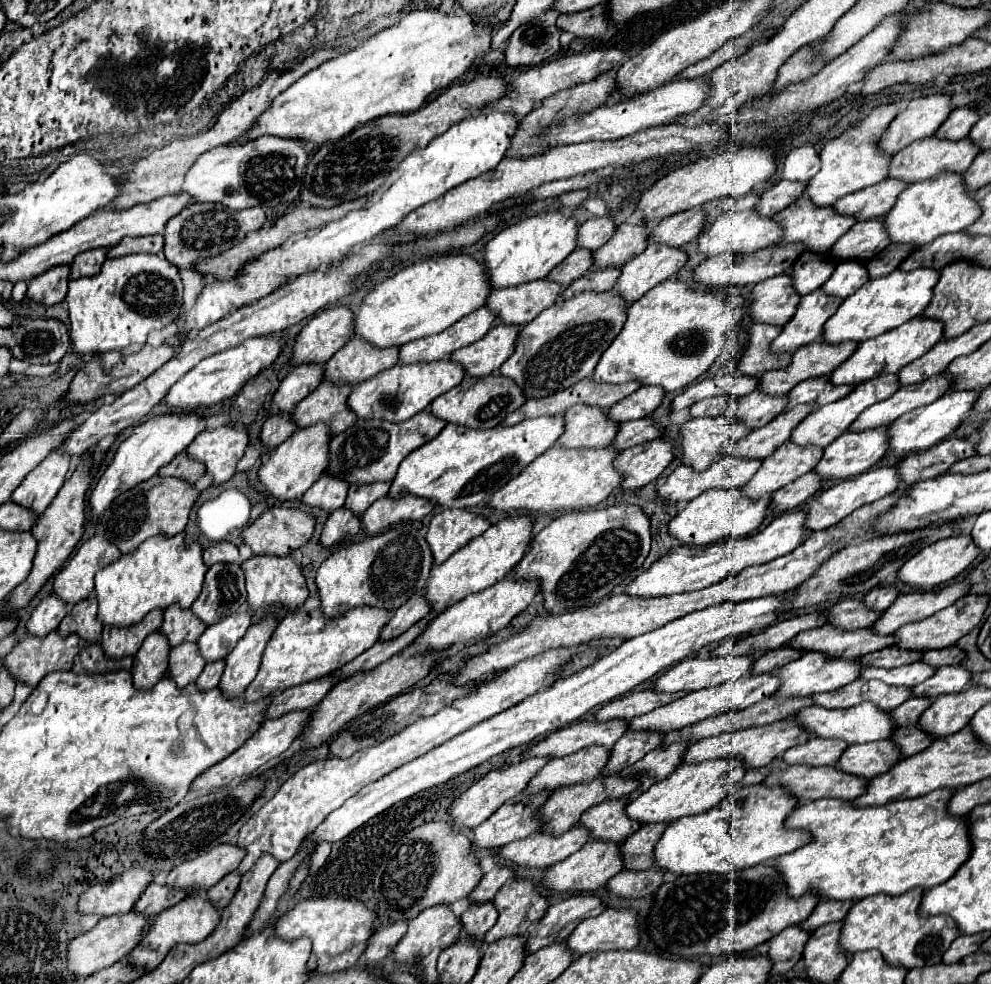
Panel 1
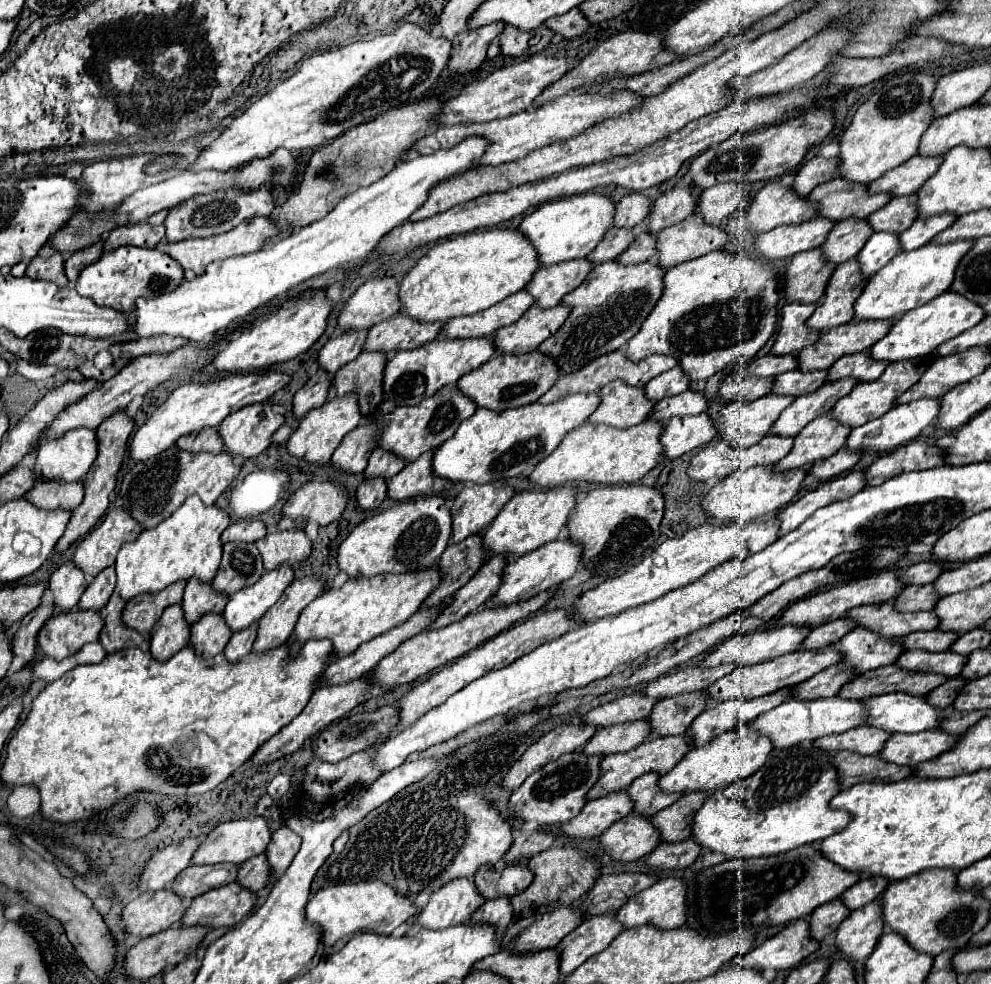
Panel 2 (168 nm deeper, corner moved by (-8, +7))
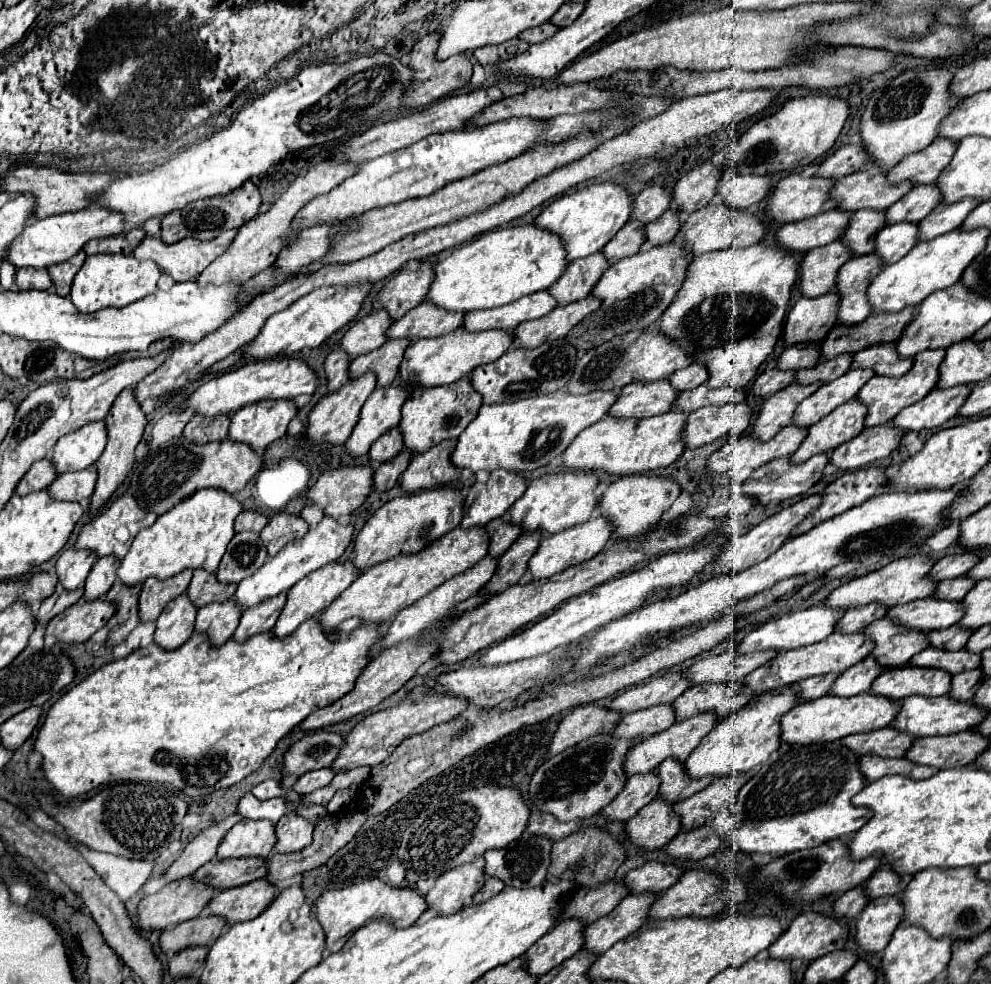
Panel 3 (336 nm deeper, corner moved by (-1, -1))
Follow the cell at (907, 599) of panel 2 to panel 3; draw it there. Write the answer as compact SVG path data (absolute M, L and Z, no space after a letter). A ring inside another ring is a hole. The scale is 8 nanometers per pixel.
M963 576L953 578L953 580L943 580L937 584L933 598L935 600L951 600L951 602L959 602L963 600L963 596L973 588L971 580L963 580Z

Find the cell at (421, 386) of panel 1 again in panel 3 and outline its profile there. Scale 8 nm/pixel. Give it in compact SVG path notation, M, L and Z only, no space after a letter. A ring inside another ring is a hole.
M457 328L439 340L417 340L409 344L405 350L403 362L399 366L399 384L409 390L409 396L419 396L425 388L437 388L445 384L453 384L463 376L469 376L477 366L489 364L497 360L503 352L509 350L513 338L503 330L487 330L487 332L463 332Z

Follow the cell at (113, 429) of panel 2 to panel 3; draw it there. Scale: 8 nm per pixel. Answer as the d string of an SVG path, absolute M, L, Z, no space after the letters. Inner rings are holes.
M131 388L123 390L117 400L113 402L109 414L105 416L105 426L107 426L107 446L101 454L101 458L97 460L97 484L95 484L95 492L93 496L89 498L89 508L87 508L87 514L97 514L111 498L111 494L117 490L117 486L123 482L123 478L127 476L127 472L131 470L133 462L135 462L135 446L139 444L141 436L143 436L143 430L147 426L147 418L143 414L143 410L139 408Z

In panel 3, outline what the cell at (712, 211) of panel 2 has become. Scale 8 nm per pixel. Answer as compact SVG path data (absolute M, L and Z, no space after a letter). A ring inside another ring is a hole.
M735 176L725 186L717 190L723 196L723 202L735 210L747 210L749 206L761 202L771 184L767 176Z

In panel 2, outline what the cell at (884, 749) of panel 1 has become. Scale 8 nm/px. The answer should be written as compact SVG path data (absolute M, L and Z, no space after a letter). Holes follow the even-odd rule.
M926 730L918 734L892 734L892 738L886 742L884 750L878 756L886 762L918 766L948 752L958 740L960 736L950 736L942 730Z

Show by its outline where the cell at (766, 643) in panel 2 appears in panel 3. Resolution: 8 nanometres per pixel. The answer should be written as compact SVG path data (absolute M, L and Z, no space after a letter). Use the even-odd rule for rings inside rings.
M811 606L807 610L797 610L797 612L791 612L791 614L783 614L783 616L767 620L765 624L761 624L755 630L751 630L749 634L745 634L745 638L737 646L737 650L741 654L751 654L751 652L761 652L761 650L787 652L787 650L803 648L803 646L825 640L833 632L837 620L839 620L839 610L827 608L827 606Z

